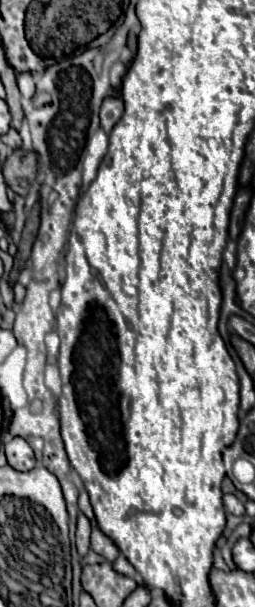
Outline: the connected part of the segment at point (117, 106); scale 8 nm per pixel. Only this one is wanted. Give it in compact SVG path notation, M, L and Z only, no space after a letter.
M108 98L102 104L102 112L100 112L100 120L102 120L102 130L108 134L112 130L112 126L120 120L124 112L124 102L120 98Z

